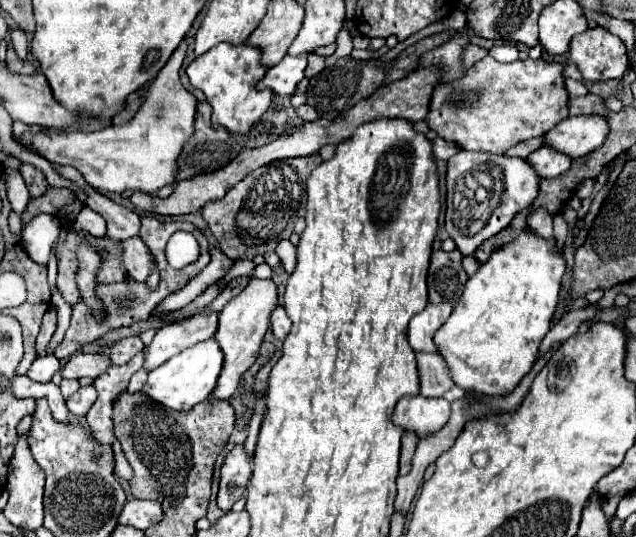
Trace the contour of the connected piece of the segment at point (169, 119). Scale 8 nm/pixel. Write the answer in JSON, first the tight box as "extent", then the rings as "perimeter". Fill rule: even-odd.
{"extent":[20,42,198,194],"perimeter":[[[182,42],[174,50],[166,66],[152,82],[144,104],[128,124],[106,126],[96,132],[42,130],[38,134],[22,134],[20,142],[30,146],[34,154],[46,158],[52,164],[76,168],[86,178],[86,184],[94,190],[118,194],[124,190],[140,190],[150,194],[170,184],[178,172],[176,158],[182,152],[186,138],[190,138],[194,132],[194,102],[198,102],[180,84],[178,76],[186,48],[188,44]]]}

